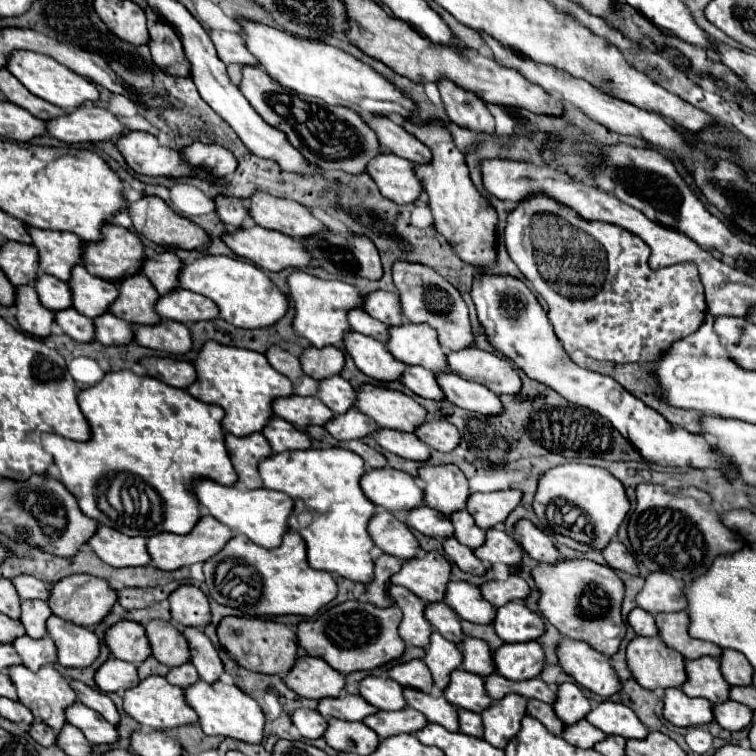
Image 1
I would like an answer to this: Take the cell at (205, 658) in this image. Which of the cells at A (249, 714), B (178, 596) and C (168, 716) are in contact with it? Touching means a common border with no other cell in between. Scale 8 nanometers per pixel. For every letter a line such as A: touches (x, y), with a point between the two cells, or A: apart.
A: touches (208, 682)
B: touches (193, 626)
C: apart

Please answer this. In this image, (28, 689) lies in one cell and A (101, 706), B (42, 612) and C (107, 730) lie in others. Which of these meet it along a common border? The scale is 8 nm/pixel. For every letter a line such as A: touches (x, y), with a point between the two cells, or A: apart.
A: touches (72, 689)
B: apart
C: touches (65, 709)

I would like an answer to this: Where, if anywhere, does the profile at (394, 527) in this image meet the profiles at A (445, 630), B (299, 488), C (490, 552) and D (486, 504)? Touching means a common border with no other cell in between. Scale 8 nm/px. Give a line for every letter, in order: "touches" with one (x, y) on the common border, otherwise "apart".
A: apart
B: touches (367, 529)
C: apart
D: apart

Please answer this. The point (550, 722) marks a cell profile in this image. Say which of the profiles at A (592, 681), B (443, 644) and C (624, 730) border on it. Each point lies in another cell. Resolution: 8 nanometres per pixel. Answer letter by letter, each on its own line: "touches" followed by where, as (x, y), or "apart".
A: apart
B: apart
C: apart

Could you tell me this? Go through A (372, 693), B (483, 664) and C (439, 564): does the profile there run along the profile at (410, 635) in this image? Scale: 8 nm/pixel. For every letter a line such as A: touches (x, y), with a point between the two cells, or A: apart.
A: apart
B: apart
C: touches (410, 591)

